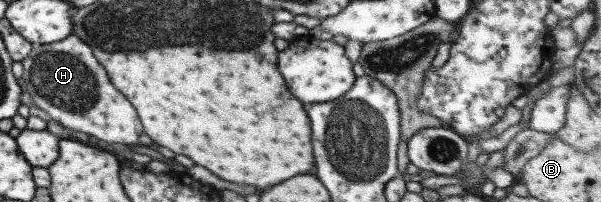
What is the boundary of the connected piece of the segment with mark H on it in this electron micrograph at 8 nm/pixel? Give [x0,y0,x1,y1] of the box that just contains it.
[20,34,142,145]

